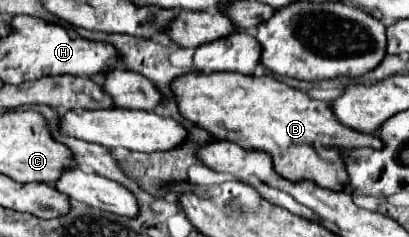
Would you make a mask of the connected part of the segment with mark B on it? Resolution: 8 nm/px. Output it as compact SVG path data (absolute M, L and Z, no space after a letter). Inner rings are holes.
M188 72L170 82L170 92L176 98L178 112L194 122L196 126L210 132L214 138L228 138L240 142L244 148L256 148L272 154L274 170L280 172L280 176L288 180L304 180L310 178L322 188L330 190L348 190L344 160L338 154L338 150L332 150L334 146L372 146L382 148L382 142L374 134L356 132L348 126L342 126L336 116L330 110L328 102L312 100L298 88L290 88L284 82L270 78L270 76L248 76L248 74L232 74L232 72L216 72L216 74L204 74L204 72Z

